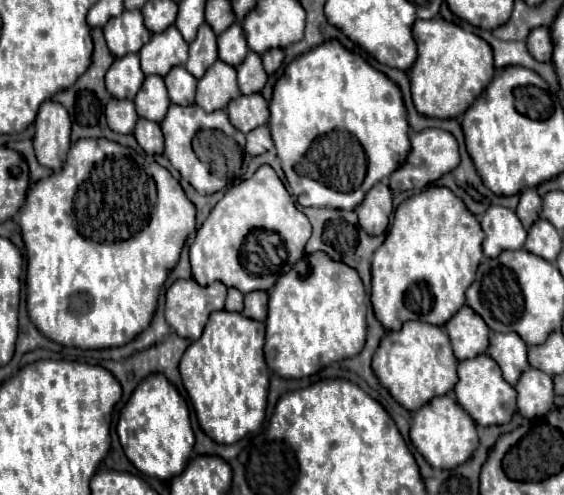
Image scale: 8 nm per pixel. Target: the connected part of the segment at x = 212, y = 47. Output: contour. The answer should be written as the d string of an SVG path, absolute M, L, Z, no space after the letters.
M203 23L199 27L197 39L189 43L189 59L185 63L185 69L201 79L201 75L217 61L217 35L213 33L209 23Z

